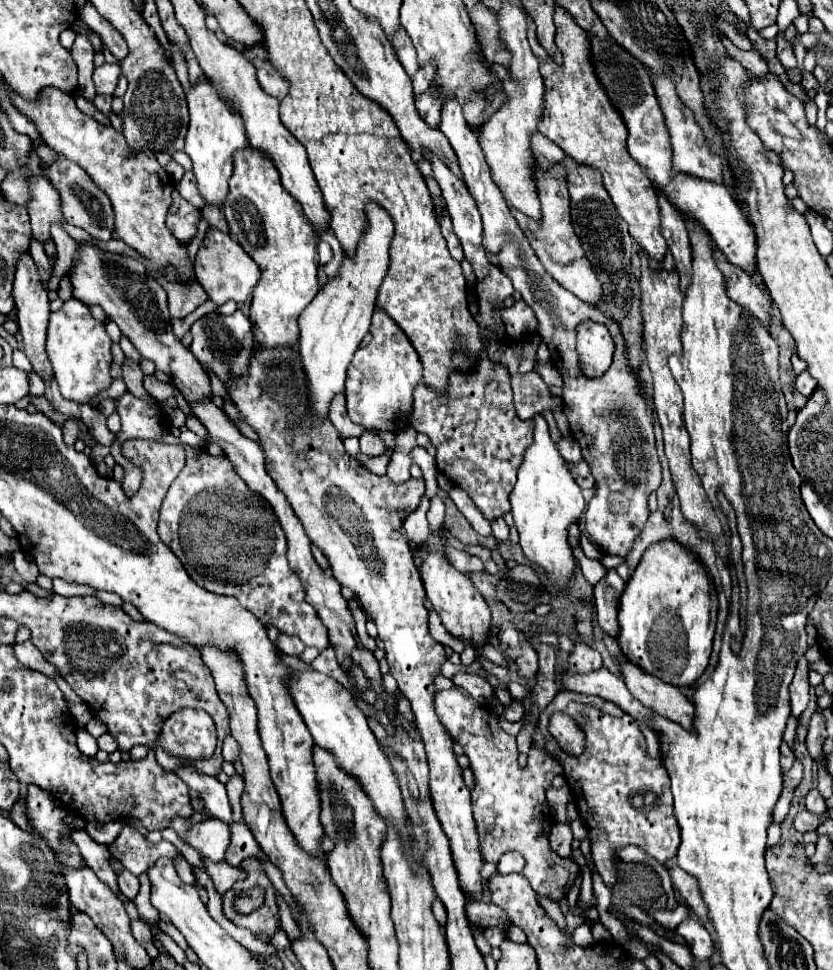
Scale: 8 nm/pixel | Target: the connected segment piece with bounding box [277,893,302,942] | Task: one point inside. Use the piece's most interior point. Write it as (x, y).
(288, 924)

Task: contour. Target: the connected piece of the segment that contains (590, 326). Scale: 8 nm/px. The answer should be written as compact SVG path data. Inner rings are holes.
M582 322L576 330L576 350L580 370L588 376L602 376L612 364L614 342L602 324Z

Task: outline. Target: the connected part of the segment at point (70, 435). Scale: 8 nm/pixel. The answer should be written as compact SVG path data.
M68 420L68 422L64 422L62 432L64 432L64 442L66 444L74 444L76 436L78 436L78 424L74 420Z

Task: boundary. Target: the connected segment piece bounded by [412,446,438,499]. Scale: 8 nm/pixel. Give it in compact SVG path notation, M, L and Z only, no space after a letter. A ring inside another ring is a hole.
M414 448L414 452L412 452L412 460L414 460L414 464L418 464L420 466L420 470L422 470L422 474L424 474L425 480L425 495L428 496L429 499L432 499L432 496L436 496L438 492L438 484L436 484L436 474L438 474L438 470L436 470L436 466L434 466L434 458L424 450L424 448Z

